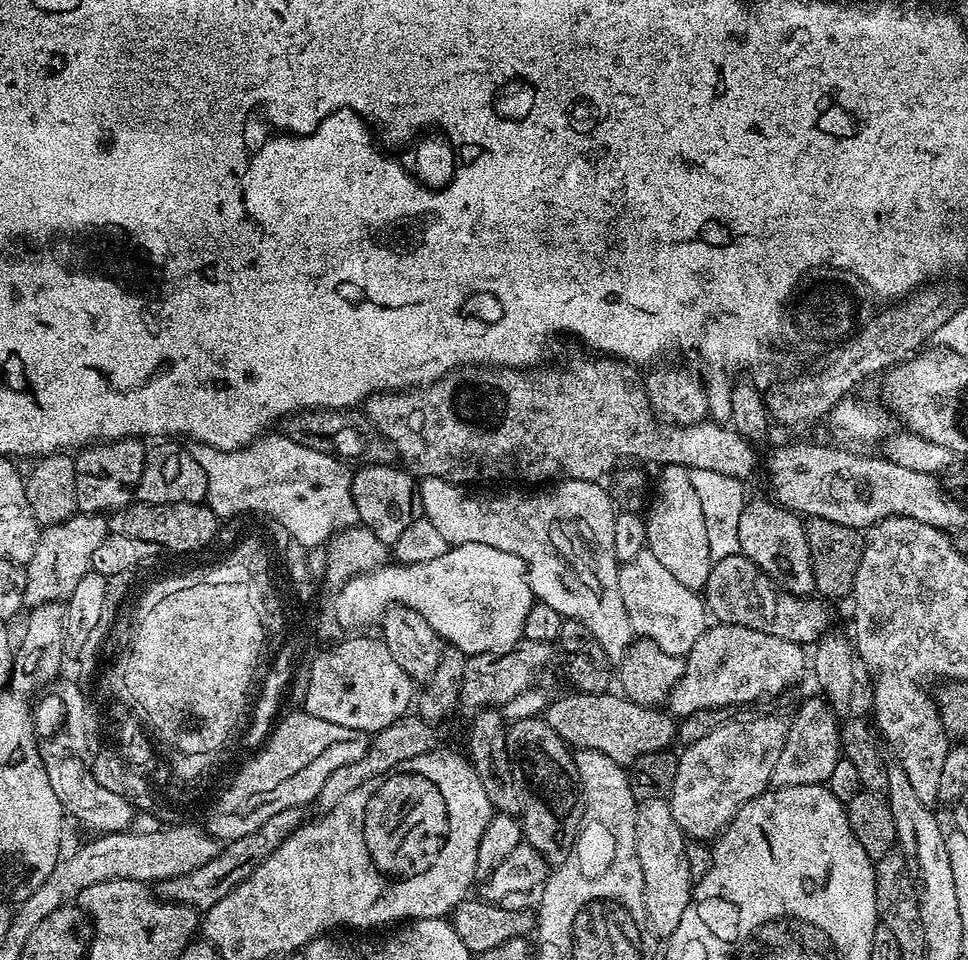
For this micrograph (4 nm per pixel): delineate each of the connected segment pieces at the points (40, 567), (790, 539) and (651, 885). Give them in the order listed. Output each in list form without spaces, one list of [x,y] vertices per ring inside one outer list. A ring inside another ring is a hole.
[[[77,514],[41,531],[38,546],[26,561],[28,581],[24,602],[29,609],[67,601],[74,586],[78,586],[79,580],[91,569],[94,550],[98,550],[98,545],[109,535],[110,527],[104,520],[107,519],[100,514]]]
[[[749,499],[745,503],[738,523],[740,551],[761,568],[777,588],[791,592],[793,596],[808,596],[816,587],[816,579],[812,573],[810,542],[806,538],[804,520],[780,503],[768,500]]]
[[[667,799],[643,801],[636,810],[636,849],[638,862],[642,862],[642,882],[644,883],[644,901],[648,925],[657,937],[667,938],[674,930],[678,930],[678,922],[682,922],[682,914],[686,914],[686,906],[692,901],[694,879],[690,874],[689,863],[686,860],[686,848],[689,841],[684,832],[674,822],[672,805]]]

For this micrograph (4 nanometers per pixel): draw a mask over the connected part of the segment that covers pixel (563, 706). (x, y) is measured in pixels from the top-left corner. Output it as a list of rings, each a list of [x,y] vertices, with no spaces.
[[[575,690],[569,691],[569,696],[560,696],[551,701],[546,709],[546,719],[549,726],[564,740],[564,743],[573,749],[598,750],[606,754],[606,758],[614,758],[616,764],[631,766],[642,754],[663,752],[673,747],[678,736],[678,724],[671,712],[659,707],[647,708],[636,704],[623,694],[612,696],[611,691],[598,694],[586,694]]]

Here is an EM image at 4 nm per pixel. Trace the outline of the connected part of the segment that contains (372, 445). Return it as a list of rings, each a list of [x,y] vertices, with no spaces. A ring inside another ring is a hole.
[[[306,408],[303,412],[293,412],[291,416],[285,416],[282,420],[282,434],[302,446],[310,446],[310,450],[319,452],[330,452],[345,461],[360,460],[361,465],[366,464],[396,464],[398,457],[394,446],[388,441],[378,429],[376,429],[363,411],[345,410],[342,408]]]

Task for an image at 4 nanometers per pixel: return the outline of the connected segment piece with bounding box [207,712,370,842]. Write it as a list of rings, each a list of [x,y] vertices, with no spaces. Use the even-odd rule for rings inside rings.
[[[296,712],[286,717],[271,729],[263,747],[244,760],[245,764],[233,778],[232,785],[215,797],[216,813],[209,818],[207,825],[211,835],[215,839],[217,836],[220,842],[237,840],[252,831],[255,825],[266,823],[276,812],[300,808],[311,800],[313,803],[330,774],[367,756],[369,747],[367,731],[347,728],[343,722],[319,714],[311,716],[308,712]]]

